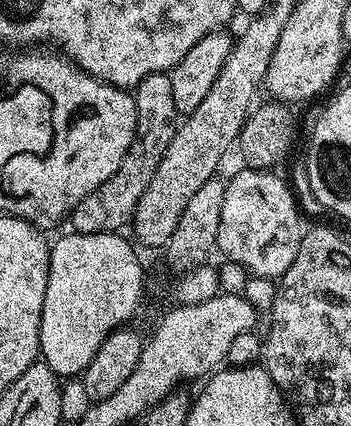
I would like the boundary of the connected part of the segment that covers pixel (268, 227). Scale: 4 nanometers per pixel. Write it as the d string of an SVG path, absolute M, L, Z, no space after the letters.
M242 168L234 179L225 183L224 204L220 213L220 226L217 249L222 249L222 258L240 264L249 270L251 275L259 274L262 278L281 279L283 272L296 260L300 240L304 233L302 218L298 215L298 202L292 191L286 187L282 178L269 170L252 170Z

